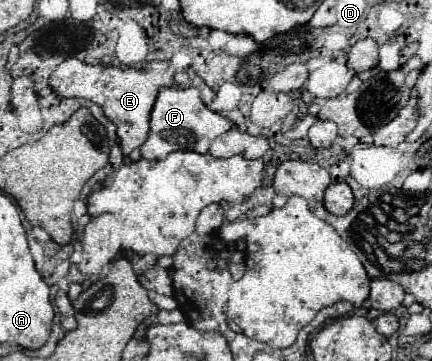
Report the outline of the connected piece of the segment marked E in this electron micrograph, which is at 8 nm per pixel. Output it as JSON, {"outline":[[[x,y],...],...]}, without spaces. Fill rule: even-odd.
{"outline":[[[66,57],[50,77],[52,89],[60,97],[82,97],[104,109],[104,115],[116,125],[118,141],[124,155],[138,149],[150,131],[150,109],[158,99],[160,87],[148,69],[116,67],[116,65],[88,65],[76,57]]]}

